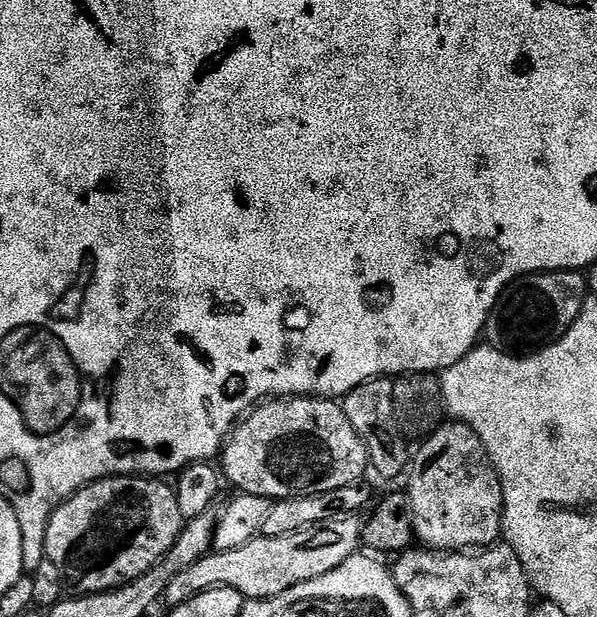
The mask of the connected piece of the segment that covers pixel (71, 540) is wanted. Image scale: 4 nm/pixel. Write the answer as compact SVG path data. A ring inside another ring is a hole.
M156 476L104 478L100 482L83 486L52 513L46 528L44 553L46 561L58 568L62 584L69 595L83 596L118 590L141 578L167 556L178 540L180 531L184 529L186 520L178 508L175 489L164 482L167 481Z

